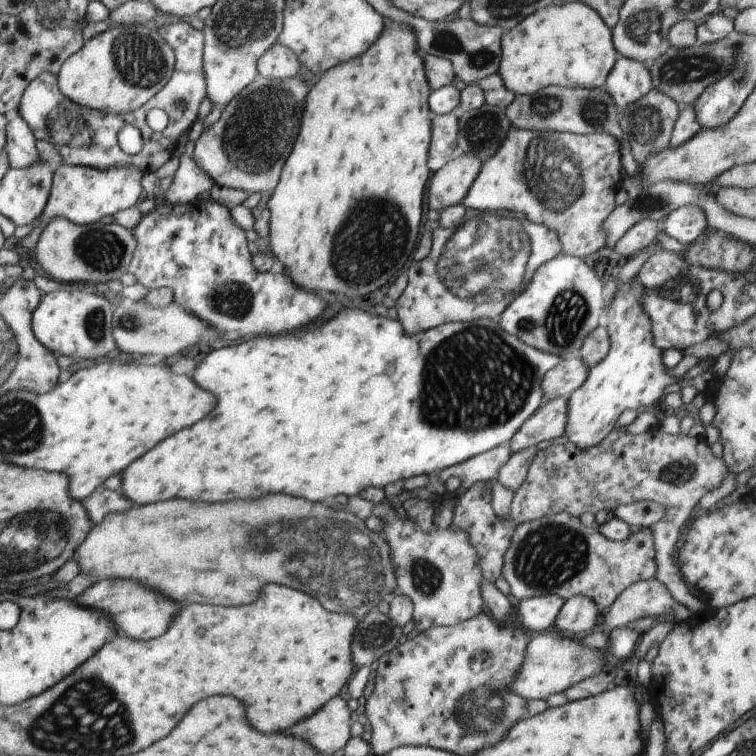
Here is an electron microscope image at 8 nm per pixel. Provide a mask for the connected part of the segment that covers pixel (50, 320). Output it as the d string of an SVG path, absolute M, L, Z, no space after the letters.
M56 290L46 293L34 312L34 333L48 350L75 360L106 359L116 348L112 338L112 306L106 298L84 290Z

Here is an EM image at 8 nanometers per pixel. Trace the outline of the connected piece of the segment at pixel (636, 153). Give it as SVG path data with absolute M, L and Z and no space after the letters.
M652 88L648 94L638 98L633 104L628 104L621 110L618 124L624 133L624 139L628 139L632 154L637 162L644 162L648 156L662 152L671 144L671 134L676 124L680 111L677 102L674 102L666 94L662 94L658 88Z

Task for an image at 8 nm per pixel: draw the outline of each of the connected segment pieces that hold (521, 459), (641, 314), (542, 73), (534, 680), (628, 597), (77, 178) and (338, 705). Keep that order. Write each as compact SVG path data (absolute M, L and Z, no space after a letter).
M534 445L524 450L518 450L510 455L510 458L500 467L497 474L498 481L504 488L517 491L524 482L528 469L536 456L539 448Z
M634 278L622 284L614 298L609 300L608 336L610 346L604 360L589 368L588 378L568 397L568 422L565 435L578 448L591 448L600 444L612 432L624 410L648 407L656 409L666 395L664 389L677 381L668 374L662 362L662 350L654 346L650 316L640 304L644 286Z
M582 1L536 10L518 26L505 31L501 40L500 78L514 94L532 94L556 85L570 88L604 88L618 56L612 32L600 14Z
M548 629L544 634L531 637L526 647L526 658L518 670L516 680L509 689L526 700L546 700L552 694L563 693L574 684L596 676L606 666L601 650L592 650L580 644L582 640L573 637L560 636L557 631Z
M657 578L634 582L605 610L601 621L604 630L633 624L646 616L674 616L676 623L686 620L693 612L680 607Z
M60 164L56 169L55 184L52 185L48 210L44 210L43 218L40 218L40 224L23 238L22 246L34 249L44 226L52 218L64 216L64 218L68 218L70 222L76 224L95 224L102 220L104 216L113 216L118 210L134 206L138 202L140 194L142 194L140 180L142 180L142 172L134 166L98 170L98 168L90 168L90 166Z
M343 694L331 698L310 718L300 720L286 734L312 744L320 753L334 754L350 740L352 714Z

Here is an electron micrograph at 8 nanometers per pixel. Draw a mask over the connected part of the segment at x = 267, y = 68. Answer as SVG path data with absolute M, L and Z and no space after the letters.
M276 42L259 58L257 74L268 79L296 78L300 65L292 49Z

